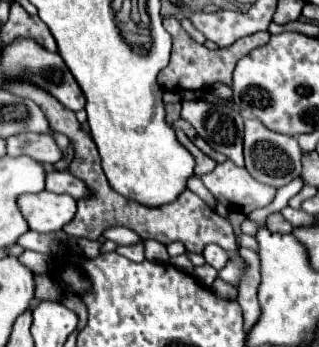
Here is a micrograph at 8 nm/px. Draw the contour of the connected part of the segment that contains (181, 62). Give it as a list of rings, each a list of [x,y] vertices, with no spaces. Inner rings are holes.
[[[164,17],[162,19],[162,25],[164,29],[172,35],[172,55],[170,55],[170,63],[168,67],[164,67],[160,73],[158,73],[158,83],[168,89],[168,91],[176,91],[176,89],[210,89],[214,83],[226,83],[230,85],[232,83],[232,71],[236,67],[236,63],[246,55],[250,53],[252,49],[256,47],[262,47],[268,43],[270,39],[270,33],[254,33],[254,35],[248,35],[248,37],[242,37],[238,39],[234,45],[230,47],[224,47],[224,49],[208,49],[200,43],[196,43],[180,25],[180,21],[176,17]]]

